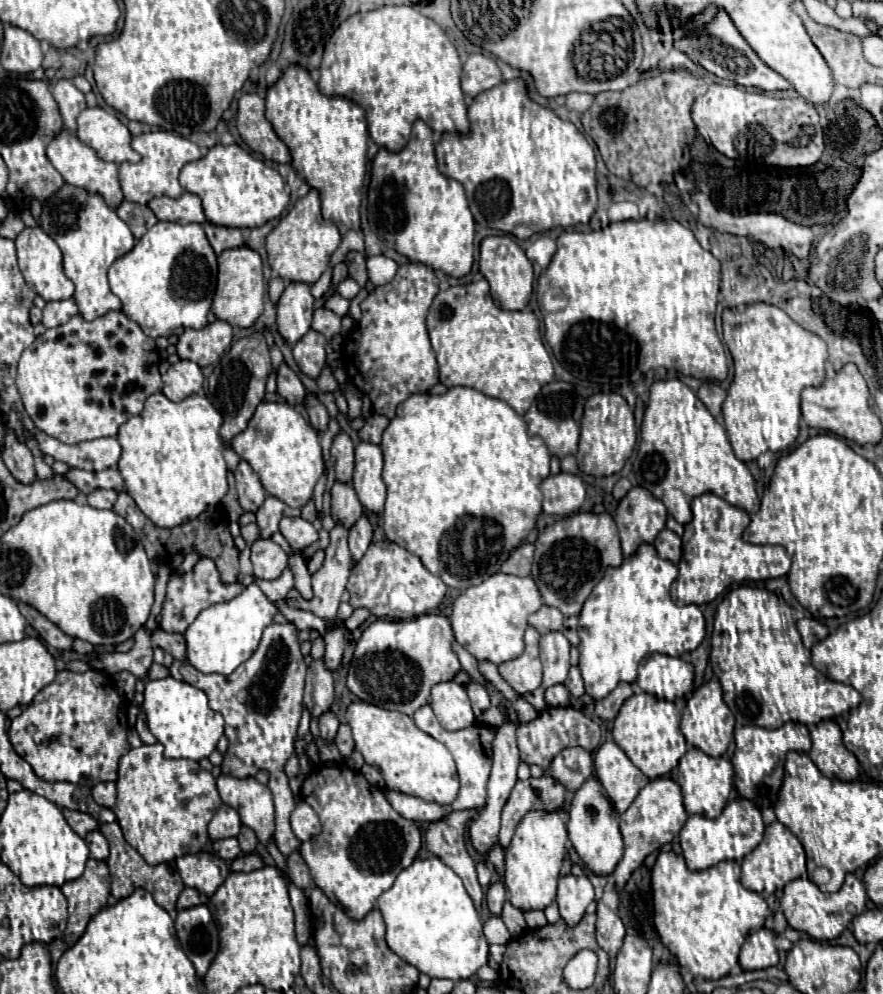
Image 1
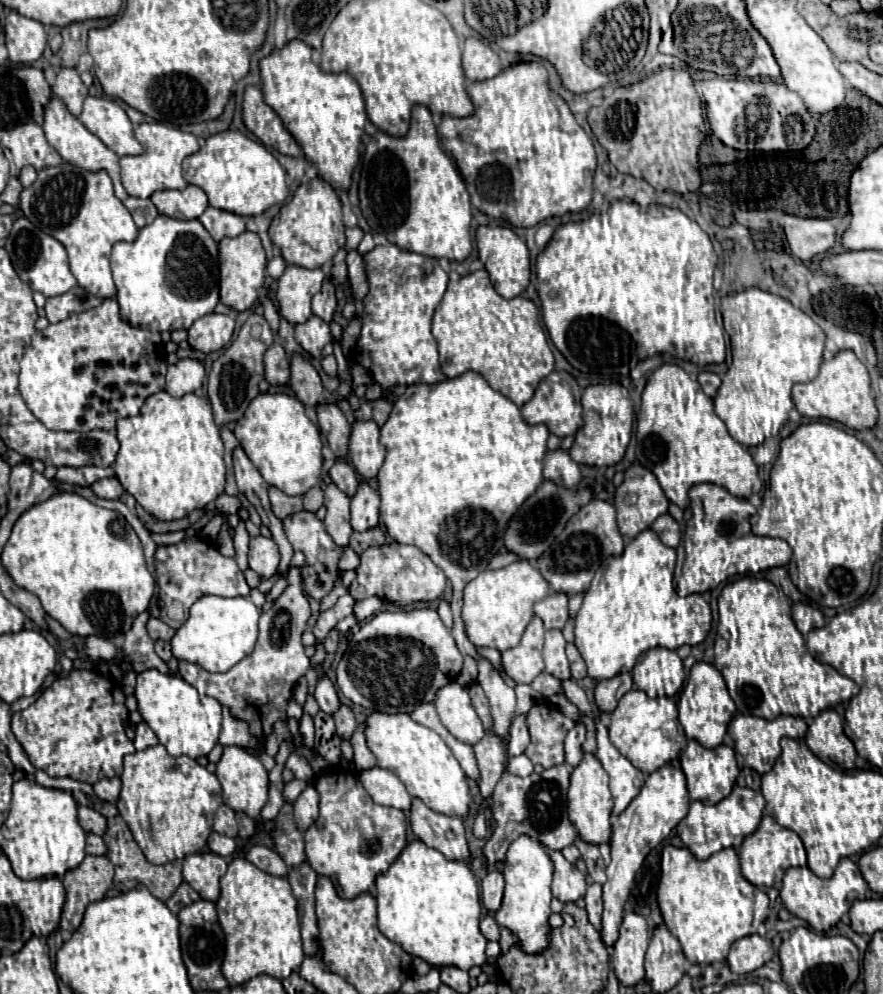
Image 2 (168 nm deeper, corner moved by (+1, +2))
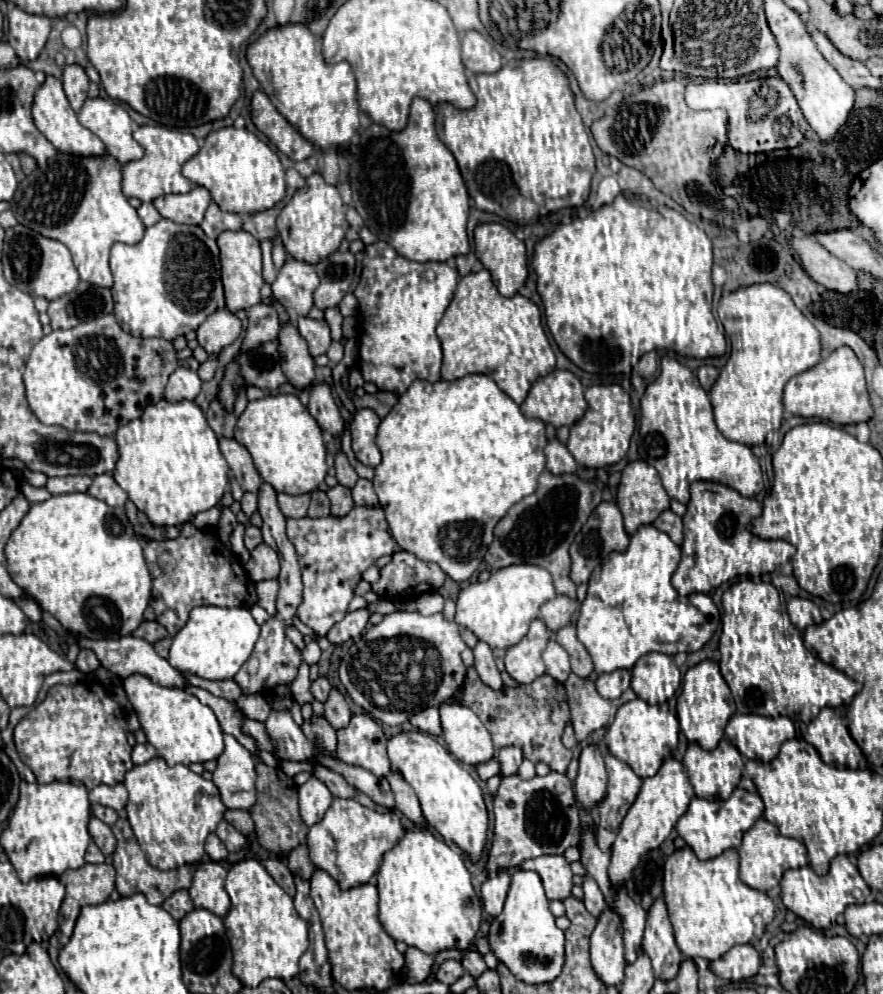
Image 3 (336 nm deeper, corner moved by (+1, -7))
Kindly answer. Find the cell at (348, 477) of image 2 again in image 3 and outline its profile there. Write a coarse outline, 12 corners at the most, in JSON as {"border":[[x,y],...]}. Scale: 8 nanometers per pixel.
{"border":[[342,452],[334,468],[338,484],[354,488],[358,476]]}

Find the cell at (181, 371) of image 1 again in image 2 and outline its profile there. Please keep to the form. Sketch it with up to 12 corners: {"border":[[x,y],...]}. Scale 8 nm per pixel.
{"border":[[180,359],[168,367],[164,391],[182,397],[202,387],[204,367]]}

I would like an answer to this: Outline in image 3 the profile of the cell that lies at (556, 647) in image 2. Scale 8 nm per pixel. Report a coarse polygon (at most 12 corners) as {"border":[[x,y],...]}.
{"border":[[552,638],[542,654],[546,674],[566,682],[570,660]]}

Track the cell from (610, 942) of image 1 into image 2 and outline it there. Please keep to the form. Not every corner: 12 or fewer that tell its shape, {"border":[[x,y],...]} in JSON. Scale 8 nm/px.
{"border":[[590,883],[584,895],[590,923],[602,929],[602,885]]}

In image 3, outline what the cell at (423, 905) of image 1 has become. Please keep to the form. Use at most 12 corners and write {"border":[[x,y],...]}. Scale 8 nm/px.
{"border":[[408,830],[376,874],[390,938],[470,950],[482,902],[462,856]]}

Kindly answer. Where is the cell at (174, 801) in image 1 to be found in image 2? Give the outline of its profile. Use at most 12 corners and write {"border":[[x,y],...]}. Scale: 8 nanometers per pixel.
{"border":[[162,745],[124,757],[118,811],[146,859],[206,847],[222,787]]}

